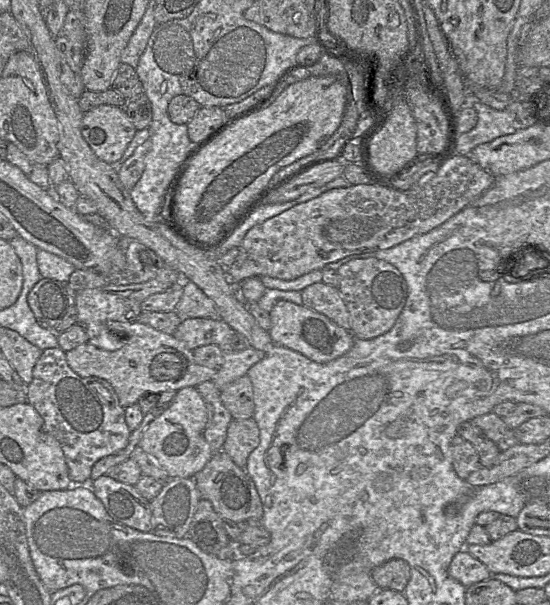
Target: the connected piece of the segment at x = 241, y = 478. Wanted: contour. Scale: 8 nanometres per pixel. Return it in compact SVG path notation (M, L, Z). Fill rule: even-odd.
M223 450L213 453L203 469L195 474L194 481L201 497L210 501L222 519L240 522L248 518L262 518L263 505L253 480L245 469L236 465Z

